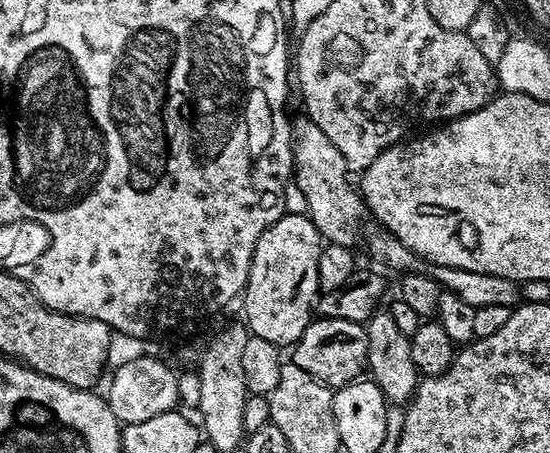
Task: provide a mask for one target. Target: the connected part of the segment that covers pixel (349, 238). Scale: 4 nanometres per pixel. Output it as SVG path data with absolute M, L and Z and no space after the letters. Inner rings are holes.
M305 115L294 118L291 127L291 159L293 162L293 185L303 196L305 212L317 231L332 245L344 245L353 251L364 249L384 270L392 269L396 275L417 273L429 275L448 293L469 303L469 307L514 307L520 304L520 286L501 275L485 275L481 271L465 271L465 267L445 267L426 261L421 255L409 251L385 226L380 225L363 202L363 194L350 181L349 170L341 151L333 147L325 131L317 127ZM359 248L359 249L358 249ZM387 268L387 269L386 269Z

